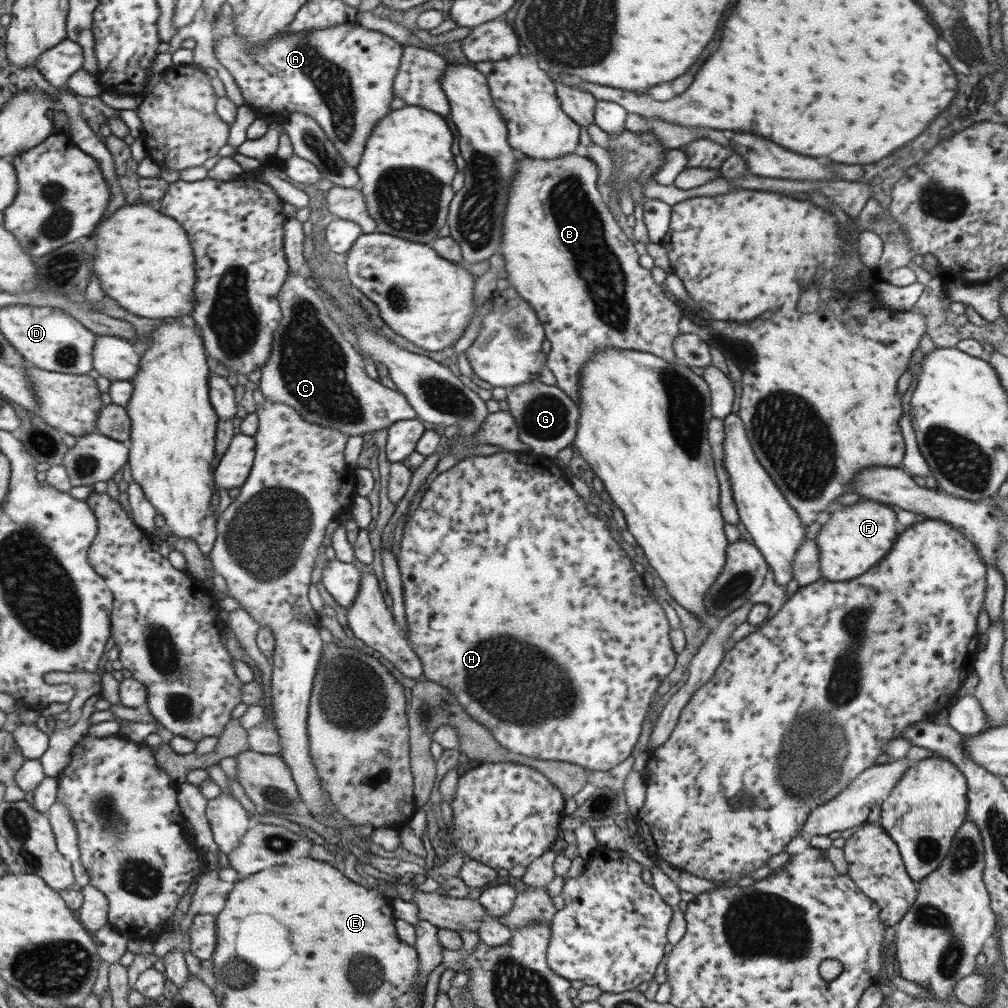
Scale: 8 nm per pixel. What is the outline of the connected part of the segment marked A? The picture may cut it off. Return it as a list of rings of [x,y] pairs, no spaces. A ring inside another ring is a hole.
[[[356,22],[298,33],[288,33],[288,30],[284,30],[258,47],[246,43],[244,37],[240,37],[233,28],[234,23],[226,27],[225,34],[216,44],[215,55],[232,74],[246,104],[255,109],[270,108],[270,118],[280,123],[294,112],[308,114],[322,127],[345,162],[357,167],[374,126],[386,114],[392,112],[390,102],[394,100],[393,84],[404,46],[398,44],[394,38],[376,30],[366,29]]]

